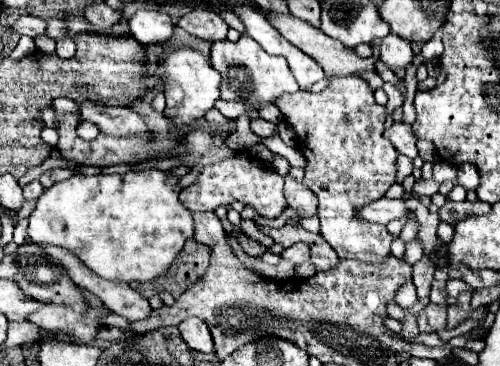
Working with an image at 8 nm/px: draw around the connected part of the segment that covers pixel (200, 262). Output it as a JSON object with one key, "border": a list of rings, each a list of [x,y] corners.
{"border":[[[190,238],[184,248],[178,252],[174,264],[170,270],[150,282],[132,282],[130,286],[140,292],[142,296],[150,298],[156,296],[160,290],[170,292],[174,298],[178,298],[182,292],[186,292],[208,268],[210,262],[210,248]]]}

